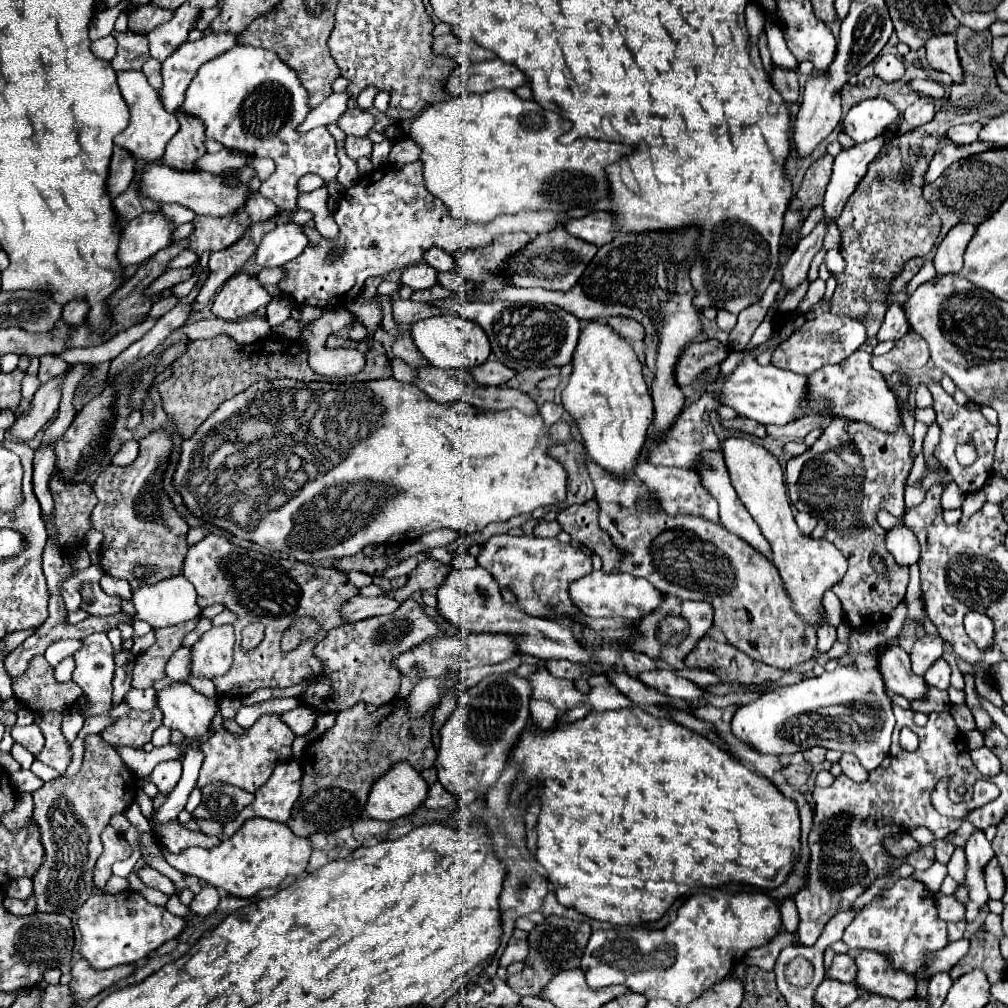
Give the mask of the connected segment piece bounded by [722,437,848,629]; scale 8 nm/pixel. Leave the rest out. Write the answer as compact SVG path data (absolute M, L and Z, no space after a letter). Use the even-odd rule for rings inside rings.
M726 439L722 443L724 459L730 471L732 487L736 489L738 497L742 499L744 507L752 515L752 519L758 523L762 535L770 543L772 549L772 563L776 565L784 589L788 597L792 599L794 613L804 619L804 623L812 625L814 629L820 627L820 619L824 613L822 597L824 593L842 581L848 561L846 557L826 539L812 539L804 533L800 533L794 515L790 511L790 501L784 485L784 473L780 469L778 459L768 453L764 447L746 441L746 439Z

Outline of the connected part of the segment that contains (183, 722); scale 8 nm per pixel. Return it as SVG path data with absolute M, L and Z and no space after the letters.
M178 681L156 691L156 707L162 711L166 727L182 731L188 741L196 743L218 711L218 701L194 691L186 681Z

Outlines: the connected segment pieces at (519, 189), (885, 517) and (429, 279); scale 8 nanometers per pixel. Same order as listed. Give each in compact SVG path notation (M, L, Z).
M494 89L482 95L460 95L428 105L412 121L410 137L422 151L418 161L424 165L426 189L446 205L450 217L484 223L492 221L492 217L500 213L518 213L526 209L568 211L608 199L604 167L632 153L632 147L594 139L580 139L574 145L564 147L556 141L556 137L568 129L570 121L564 121L558 113L546 111L534 101L524 101L510 89Z
M884 509L878 512L877 521L879 525L884 529L890 529L890 527L904 524L902 519L901 520L899 518L897 519Z
M418 263L418 265L410 265L402 271L400 281L410 287L410 289L428 289L432 285L436 285L436 269L432 269L426 263Z

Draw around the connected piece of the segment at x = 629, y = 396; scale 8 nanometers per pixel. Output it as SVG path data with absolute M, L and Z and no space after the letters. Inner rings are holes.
M590 321L580 329L580 339L572 357L572 375L562 391L562 405L570 413L572 423L578 427L588 455L598 465L608 469L608 473L614 473L622 479L632 477L634 473L628 469L636 465L636 459L640 457L640 451L644 447L648 429L654 419L654 403L642 377L642 363L638 361L632 347L606 323Z

